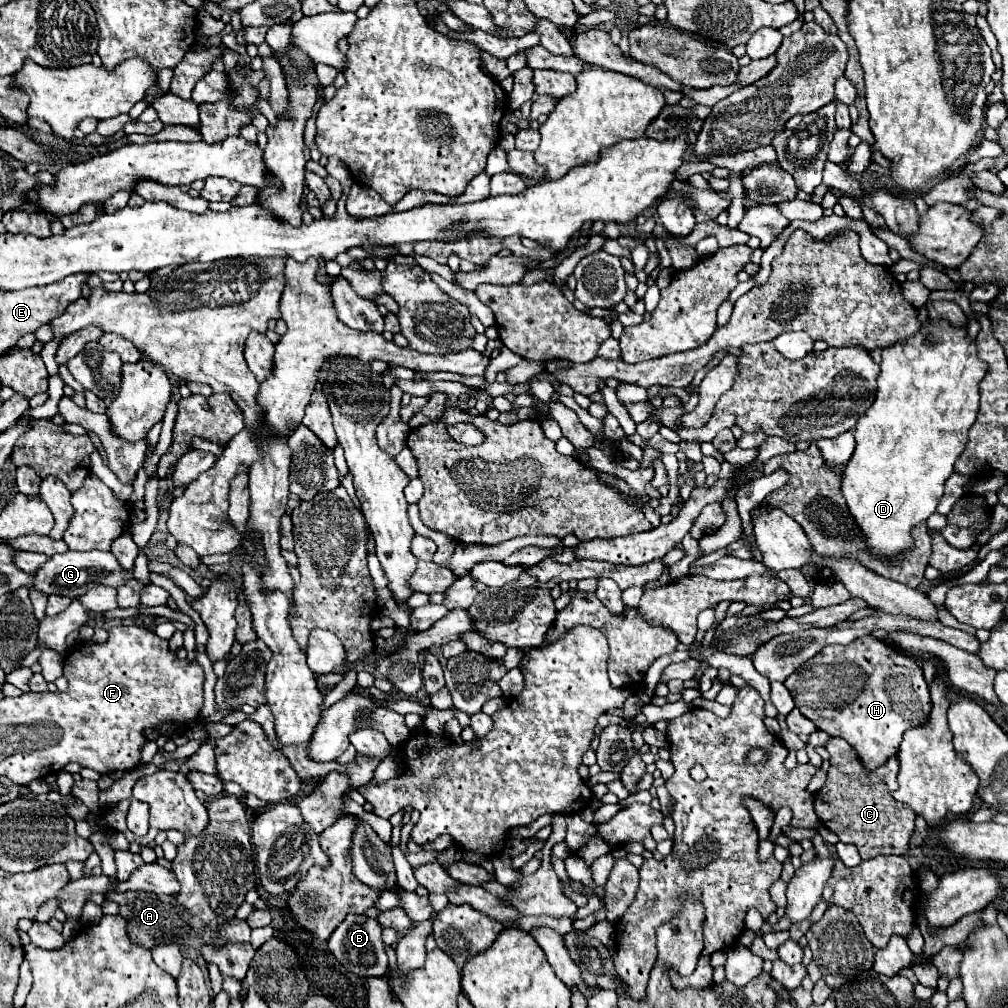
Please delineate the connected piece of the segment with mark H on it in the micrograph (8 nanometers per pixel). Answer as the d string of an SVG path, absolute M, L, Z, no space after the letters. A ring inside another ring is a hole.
M874 636L856 638L848 646L824 646L814 658L810 658L796 672L792 672L784 684L790 690L796 708L808 720L812 720L818 730L824 730L828 736L834 738L844 738L856 750L862 766L868 772L884 766L892 756L896 756L902 734L910 728L924 726L932 710L928 684L924 682L918 660L894 650L894 646Z

